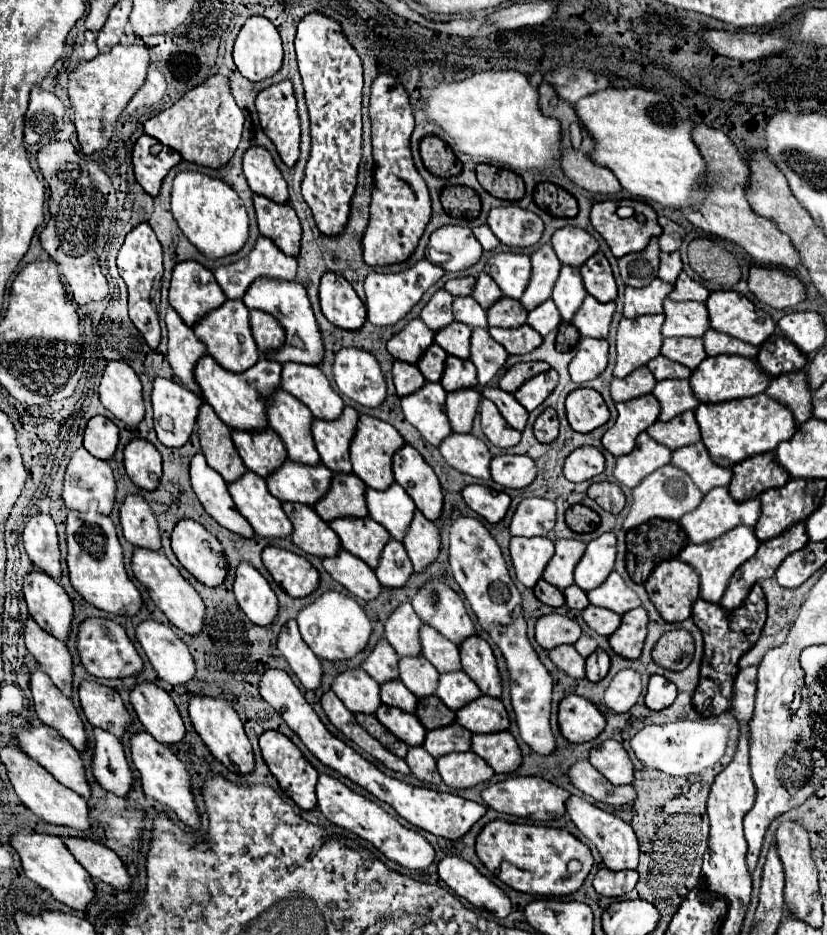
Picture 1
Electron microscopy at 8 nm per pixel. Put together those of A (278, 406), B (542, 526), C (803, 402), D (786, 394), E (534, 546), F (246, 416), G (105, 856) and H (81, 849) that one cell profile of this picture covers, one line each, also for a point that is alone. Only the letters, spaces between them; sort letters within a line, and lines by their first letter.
A
B
C D
E
F
G H

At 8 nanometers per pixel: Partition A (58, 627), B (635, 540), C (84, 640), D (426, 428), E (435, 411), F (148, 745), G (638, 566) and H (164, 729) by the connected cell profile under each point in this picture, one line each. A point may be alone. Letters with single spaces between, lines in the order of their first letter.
A
B G
C
D E
F
H

